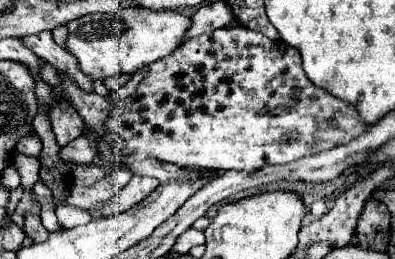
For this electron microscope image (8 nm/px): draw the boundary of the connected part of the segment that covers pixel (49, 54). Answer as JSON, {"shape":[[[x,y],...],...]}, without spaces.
{"shape":[[[51,32],[27,36],[27,38],[23,38],[23,42],[29,44],[29,48],[31,48],[35,54],[39,54],[39,58],[43,58],[43,60],[49,62],[49,64],[53,64],[55,68],[59,68],[59,72],[63,72],[65,76],[69,76],[81,90],[93,92],[93,80],[87,78],[87,76],[79,70],[75,58],[73,58],[63,46],[59,46],[59,44],[53,40]]]}

